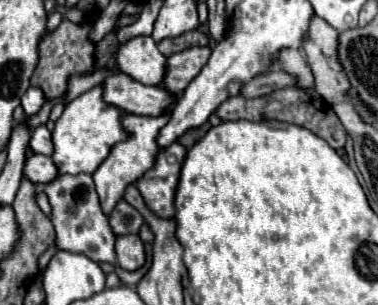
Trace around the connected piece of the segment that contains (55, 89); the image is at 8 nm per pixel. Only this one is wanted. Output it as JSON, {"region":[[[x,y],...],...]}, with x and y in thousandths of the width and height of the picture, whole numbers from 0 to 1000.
{"region":[[[167,62],[161,82],[103,141],[103,207],[82,246],[82,279],[103,279],[119,305],[119,325],[161,318],[177,298],[177,259],[188,246],[230,239],[241,226],[246,141],[235,141],[235,128],[230,128],[235,89],[241,82],[214,89],[214,82],[193,82],[188,69]]]}

